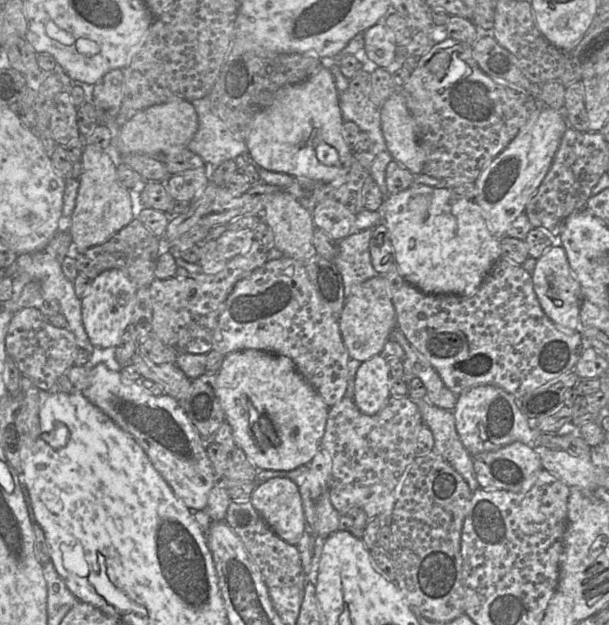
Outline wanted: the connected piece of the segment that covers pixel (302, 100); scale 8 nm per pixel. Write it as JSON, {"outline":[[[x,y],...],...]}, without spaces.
{"outline":[[[322,65],[313,75],[299,84],[282,87],[270,104],[253,118],[247,139],[247,153],[266,170],[285,173],[292,177],[306,177],[323,182],[342,179],[349,172],[353,155],[343,133],[343,118],[339,107],[339,92],[327,66]]]}

